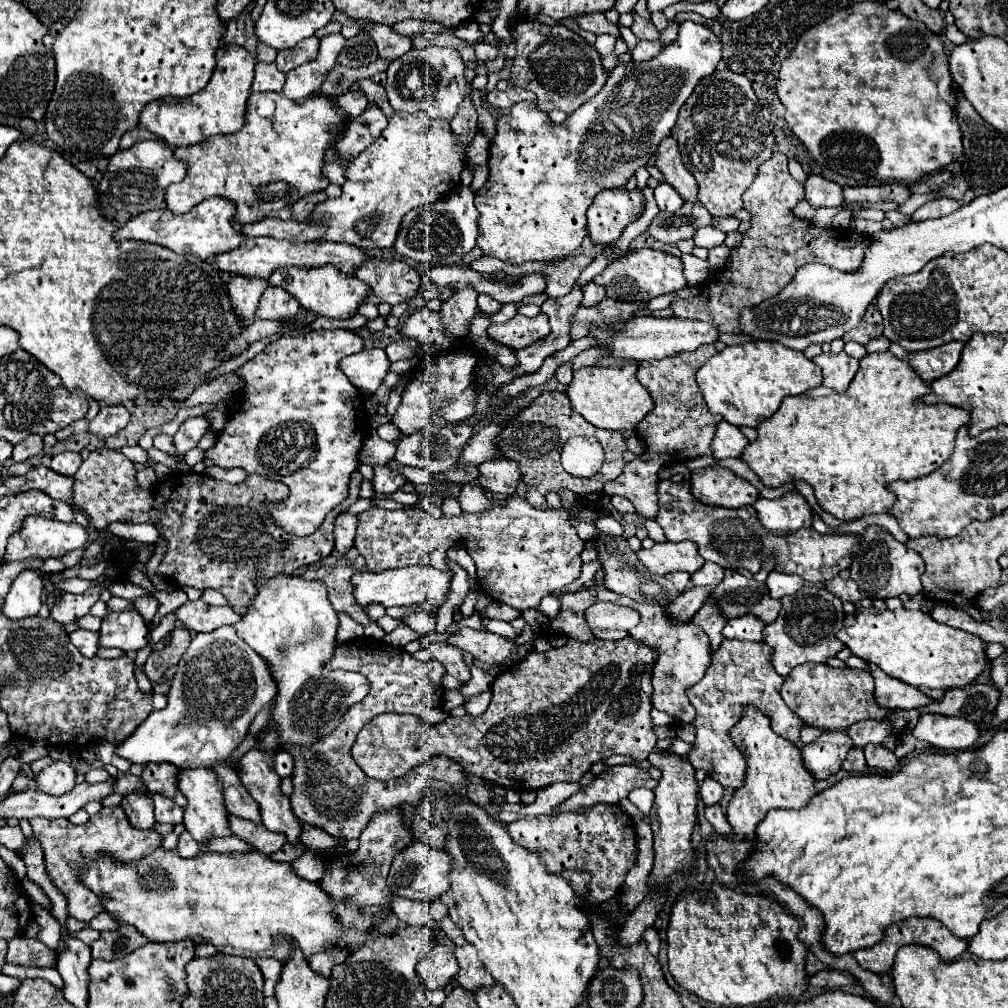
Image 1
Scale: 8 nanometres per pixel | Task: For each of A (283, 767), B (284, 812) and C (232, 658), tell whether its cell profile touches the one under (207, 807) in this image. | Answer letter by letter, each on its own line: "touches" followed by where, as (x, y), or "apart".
A: apart
B: apart
C: touches (194, 767)

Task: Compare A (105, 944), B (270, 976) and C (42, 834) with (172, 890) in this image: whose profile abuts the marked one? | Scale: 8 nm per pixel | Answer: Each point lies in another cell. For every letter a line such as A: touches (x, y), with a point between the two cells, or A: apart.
A: touches (136, 929)
B: touches (270, 958)
C: touches (110, 859)

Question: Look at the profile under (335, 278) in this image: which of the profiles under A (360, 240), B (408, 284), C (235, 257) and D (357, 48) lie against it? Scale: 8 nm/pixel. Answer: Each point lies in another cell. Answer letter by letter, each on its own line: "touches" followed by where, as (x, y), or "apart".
A: apart
B: touches (364, 282)
C: touches (313, 267)
D: apart

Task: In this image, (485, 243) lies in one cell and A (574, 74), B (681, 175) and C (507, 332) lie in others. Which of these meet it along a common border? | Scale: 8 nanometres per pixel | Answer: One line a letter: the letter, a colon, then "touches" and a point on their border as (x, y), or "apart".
A: touches (592, 96)
B: touches (661, 142)
C: apart

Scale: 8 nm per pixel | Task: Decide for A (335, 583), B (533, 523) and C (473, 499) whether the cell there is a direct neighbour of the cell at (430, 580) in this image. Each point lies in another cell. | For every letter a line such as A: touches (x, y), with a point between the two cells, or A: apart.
A: touches (353, 592)
B: touches (406, 566)
C: apart

